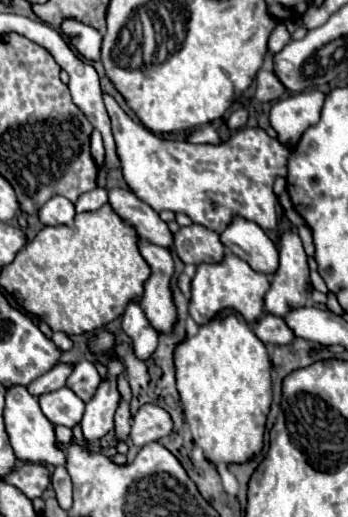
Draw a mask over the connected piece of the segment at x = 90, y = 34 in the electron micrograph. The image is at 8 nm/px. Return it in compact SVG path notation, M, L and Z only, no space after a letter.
M63 19L61 33L67 37L69 45L87 61L99 61L101 59L101 35L97 29L77 21L77 19Z

